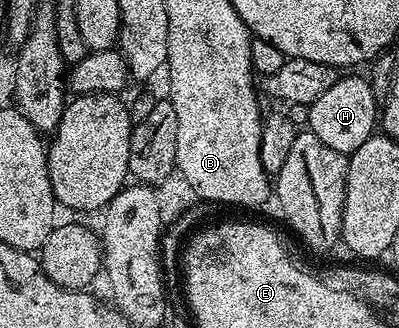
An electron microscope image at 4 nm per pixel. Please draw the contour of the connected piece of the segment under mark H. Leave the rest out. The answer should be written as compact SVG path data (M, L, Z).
M360 73L345 74L348 75L345 79L344 76L337 78L336 83L330 85L330 89L326 89L326 93L322 93L322 97L318 97L318 101L314 101L309 107L306 122L307 130L312 131L318 141L330 145L330 149L342 153L345 157L353 155L358 145L369 139L378 127L376 94L372 91L371 82L365 76L363 79L356 74Z

